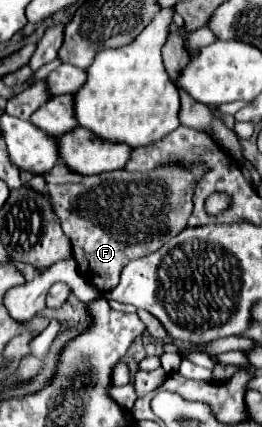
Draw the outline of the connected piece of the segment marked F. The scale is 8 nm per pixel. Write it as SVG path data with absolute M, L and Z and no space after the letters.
M64 162L46 172L52 206L62 222L64 234L72 242L72 256L86 282L100 292L112 290L120 272L132 258L160 250L170 238L186 228L192 214L192 192L202 170L182 170L182 166L160 166L148 174L128 170L102 172L96 176L74 174Z

